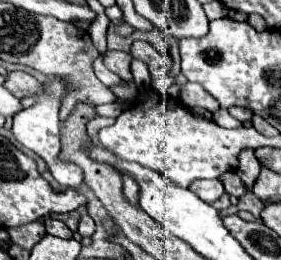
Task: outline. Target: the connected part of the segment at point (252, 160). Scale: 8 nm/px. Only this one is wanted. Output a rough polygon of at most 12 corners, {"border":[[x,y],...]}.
{"border":[[252,149],[239,154],[240,176],[248,191],[261,165]]}

